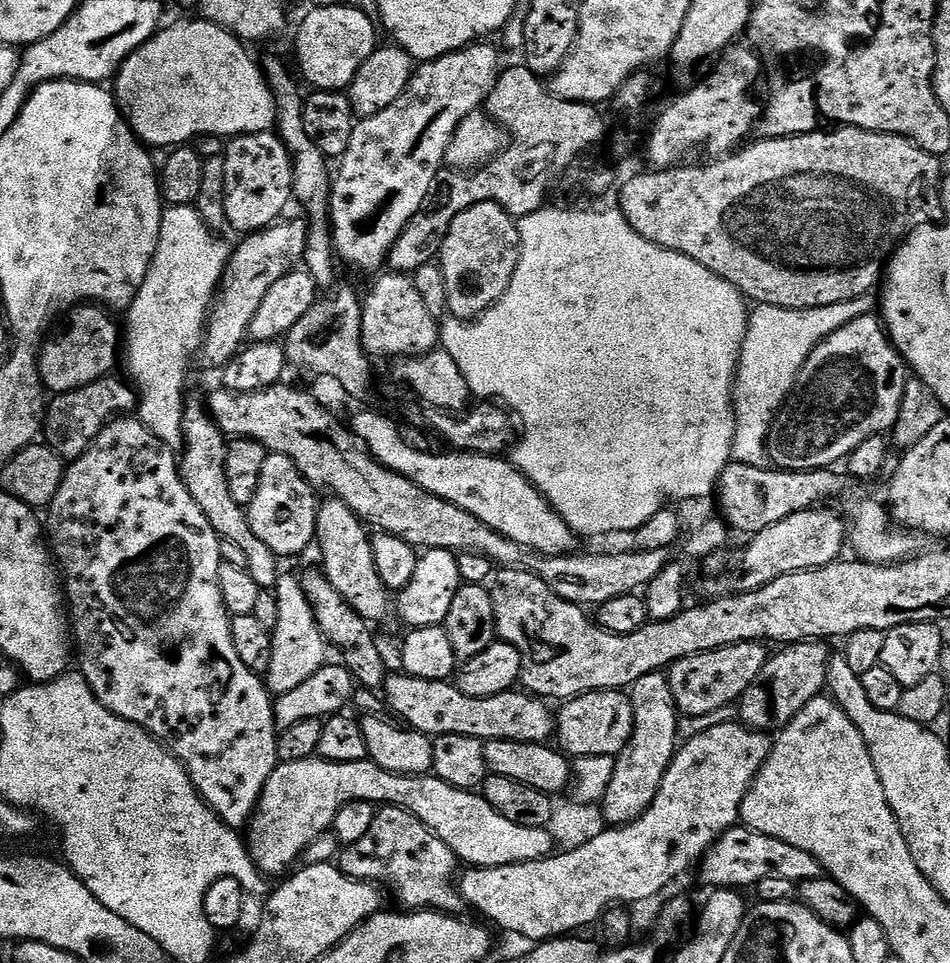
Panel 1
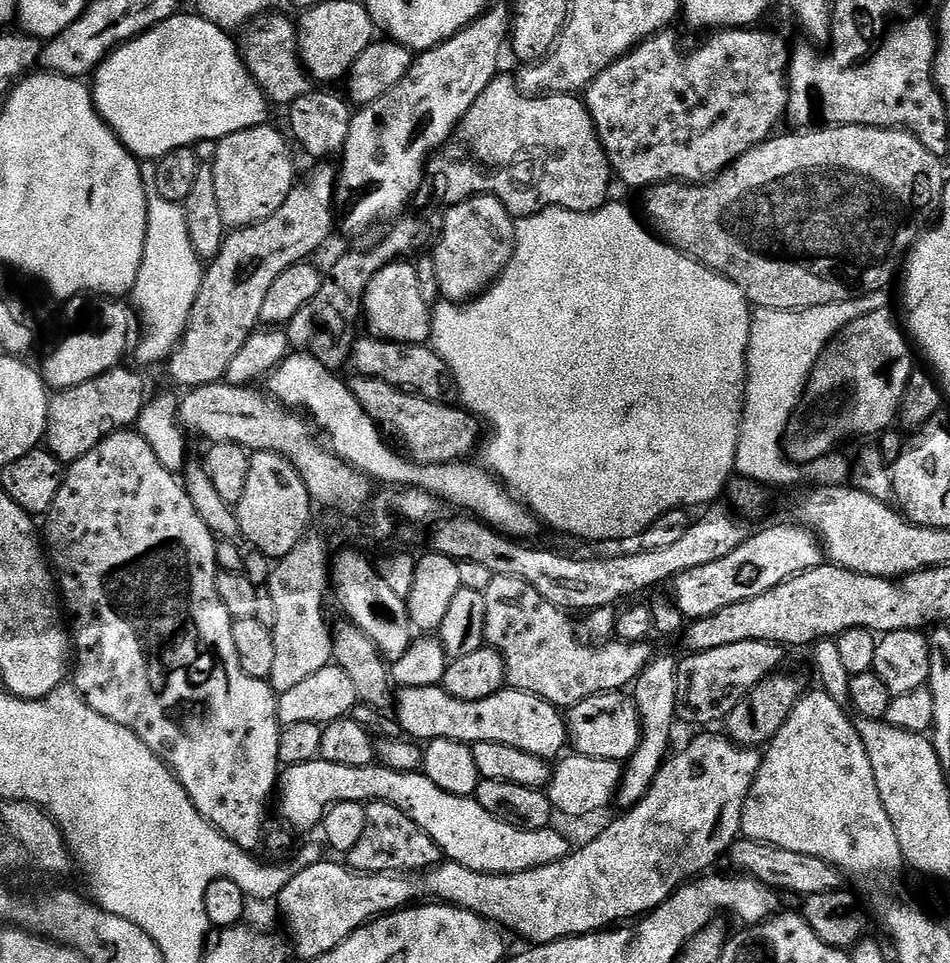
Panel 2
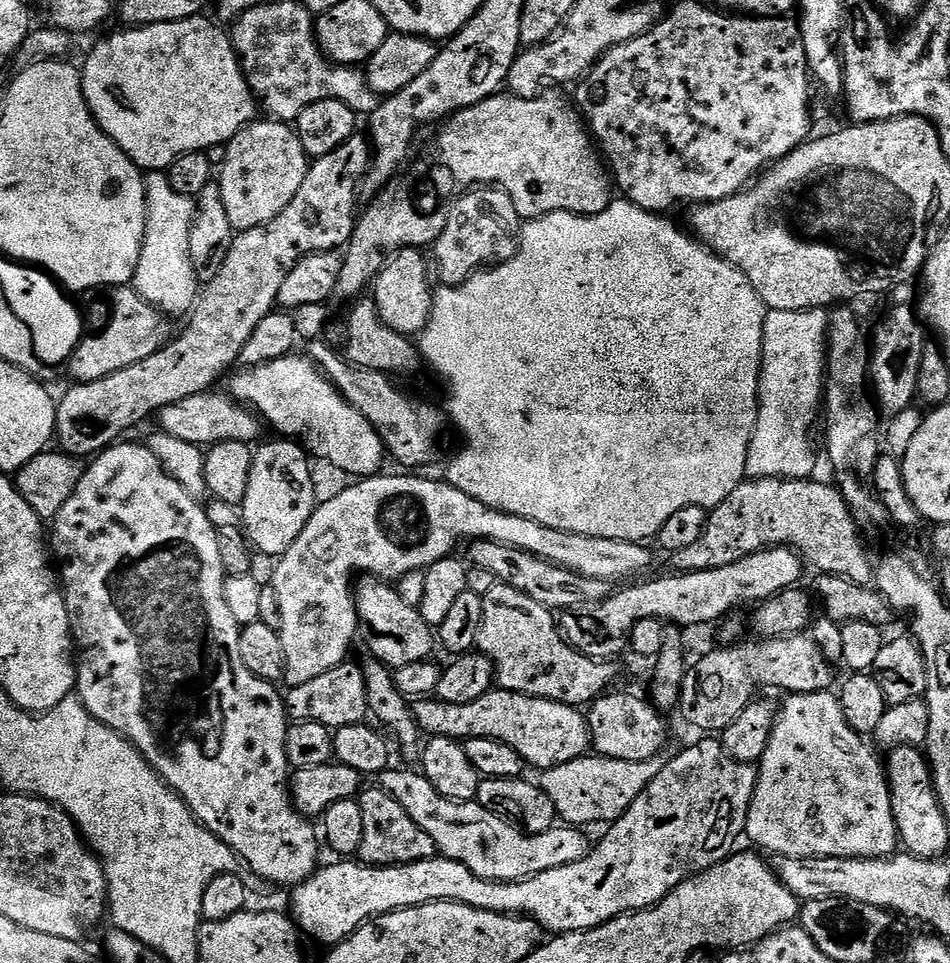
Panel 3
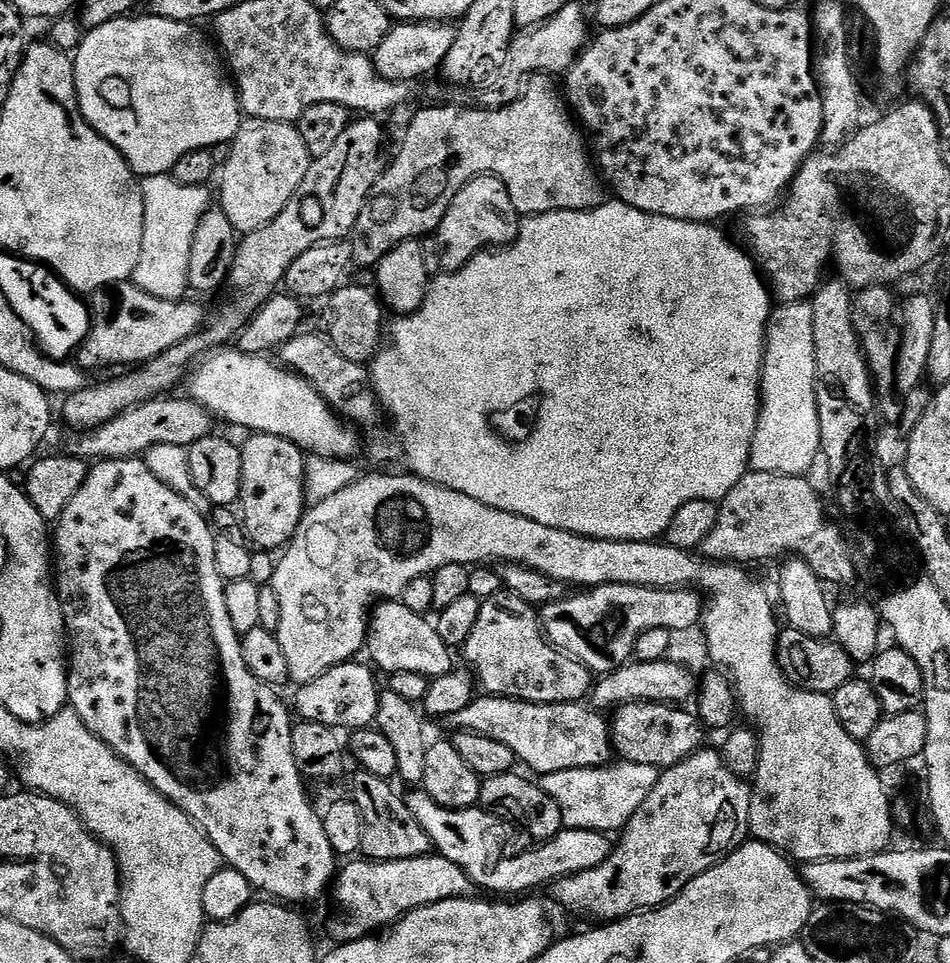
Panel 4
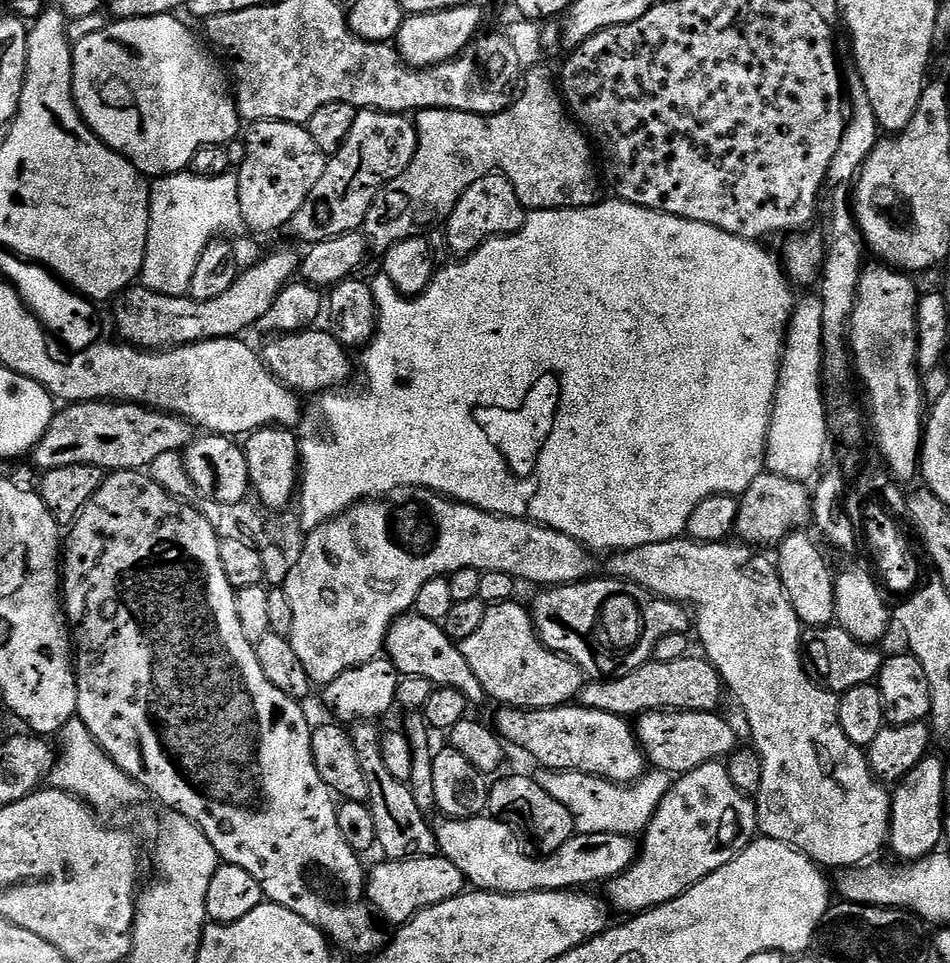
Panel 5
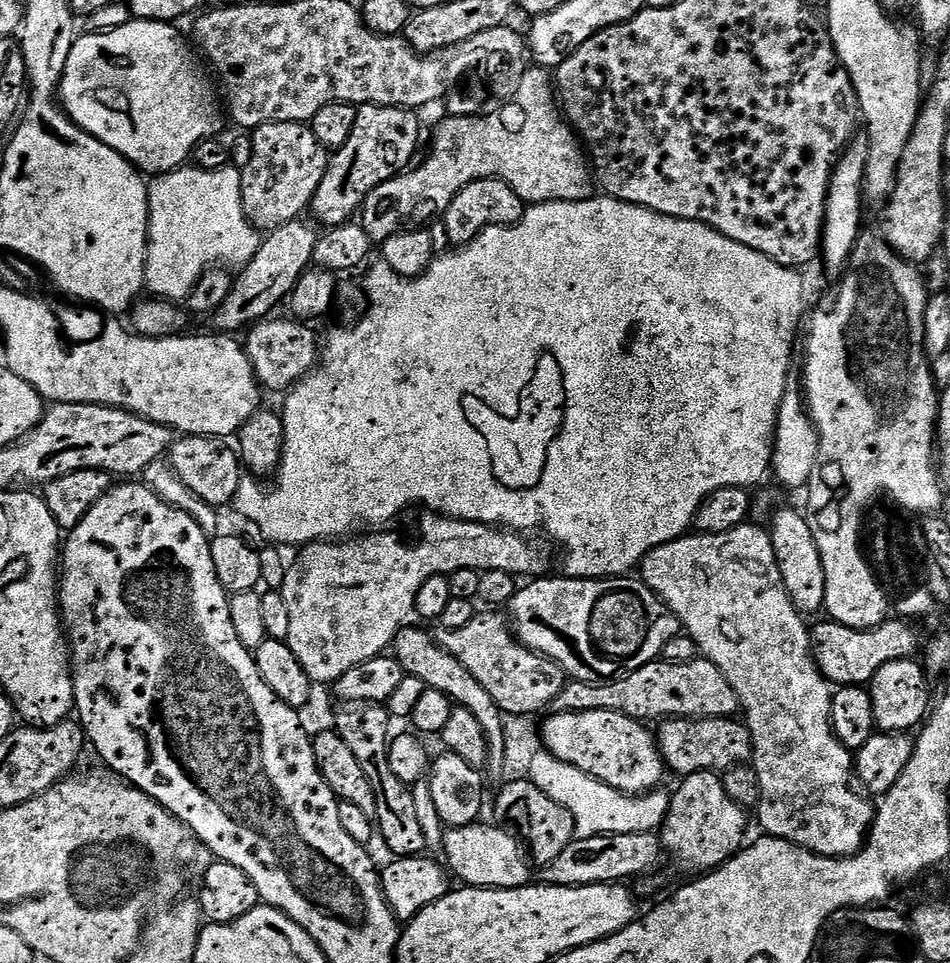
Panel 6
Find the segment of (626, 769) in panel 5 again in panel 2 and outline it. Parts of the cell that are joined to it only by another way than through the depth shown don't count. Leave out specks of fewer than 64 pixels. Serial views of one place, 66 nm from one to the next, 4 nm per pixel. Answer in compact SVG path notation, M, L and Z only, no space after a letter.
M442 686L400 688L394 712L400 715L401 722L408 727L407 735L416 742L438 738L450 738L454 742L471 745L502 742L506 746L514 746L514 750L545 758L559 757L565 751L563 748L570 744L570 725L561 709L534 694L511 686L478 702L454 698Z

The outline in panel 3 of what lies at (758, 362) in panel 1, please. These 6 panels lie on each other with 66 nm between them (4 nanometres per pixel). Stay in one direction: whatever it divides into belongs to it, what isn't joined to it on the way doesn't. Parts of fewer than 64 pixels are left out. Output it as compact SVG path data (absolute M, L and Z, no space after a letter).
M822 308L806 310L771 310L764 317L762 358L760 359L760 409L756 429L748 447L746 473L749 477L807 480L816 468L816 452L812 449L812 423L817 423L822 408L826 379L826 341L829 313Z

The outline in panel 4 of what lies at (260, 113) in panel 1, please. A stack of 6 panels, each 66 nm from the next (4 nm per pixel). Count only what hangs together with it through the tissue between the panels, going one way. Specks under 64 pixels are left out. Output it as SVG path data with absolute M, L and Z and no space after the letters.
M151 14L139 16L106 22L106 26L93 28L83 37L79 48L74 52L76 97L80 103L80 112L86 118L89 126L102 138L109 140L128 159L128 164L132 167L132 171L136 173L137 177L166 176L171 173L172 167L178 162L178 158L183 158L186 154L190 154L194 150L202 150L203 148L216 150L219 144L227 145L236 137L242 119L240 93L237 92L231 75L226 71L226 64L222 59L221 53L217 51L209 37L208 41L199 32L199 27L196 24L183 24L182 22L174 22L170 18L162 18Z

